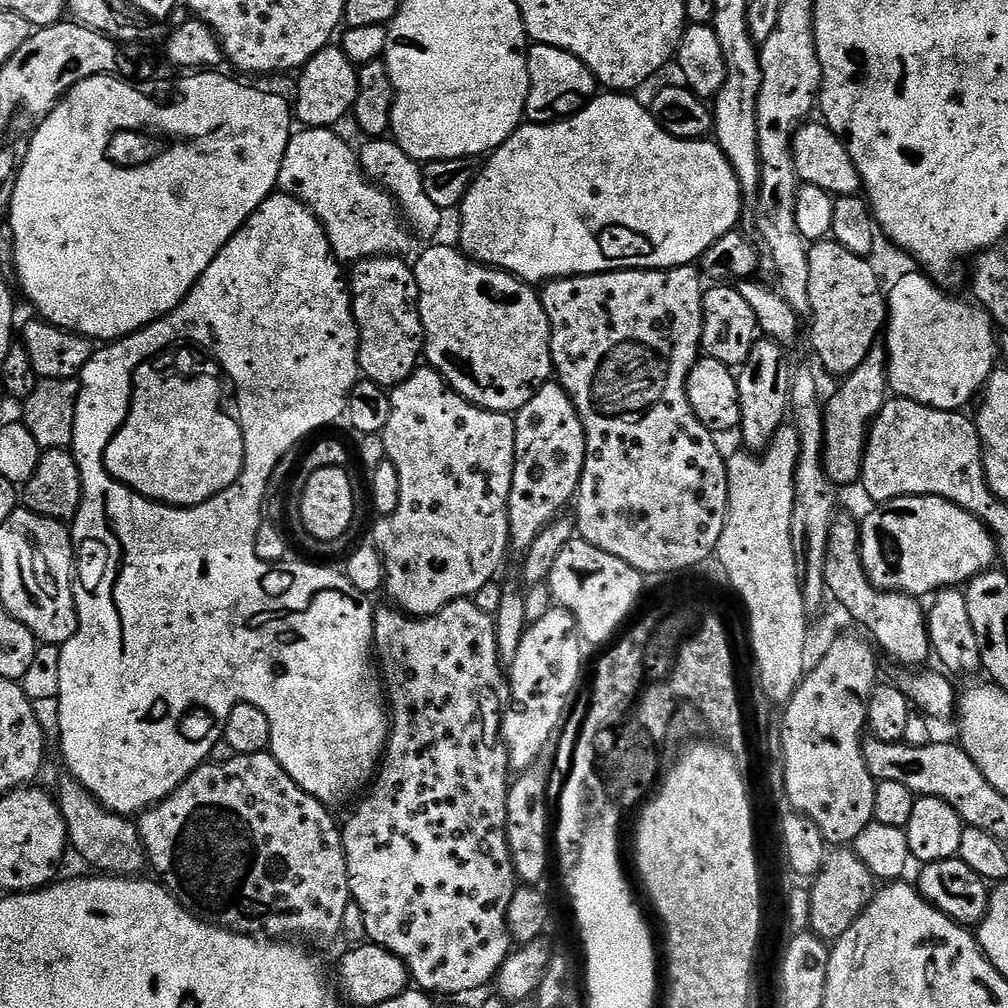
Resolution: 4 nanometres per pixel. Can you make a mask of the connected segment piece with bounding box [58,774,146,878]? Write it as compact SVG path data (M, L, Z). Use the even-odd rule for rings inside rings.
M64 774L60 780L60 796L58 792L60 813L68 831L68 842L71 851L76 851L97 873L109 876L136 878L146 868L146 853L140 837L140 829L127 816L112 812L82 782L78 782L71 774Z

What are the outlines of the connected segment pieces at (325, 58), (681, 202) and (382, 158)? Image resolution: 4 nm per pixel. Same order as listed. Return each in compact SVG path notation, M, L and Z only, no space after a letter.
M339 46L318 50L310 62L306 62L299 73L300 85L296 88L294 116L301 125L310 128L332 128L345 115L351 113L358 98L358 68L346 58Z
M597 94L593 96L590 103L584 109L576 113L575 116L568 117L567 120L557 120L551 124L534 124L531 122L521 123L520 127L513 132L510 138L506 138L506 142L502 142L502 146L498 146L495 152L491 153L483 161L479 174L476 175L475 182L470 186L470 190L464 196L458 209L460 215L460 241L458 247L464 255L477 264L486 264L490 268L503 268L512 276L517 276L519 280L533 286L543 286L549 280L564 280L567 276L597 276L603 272L627 272L629 270L647 270L650 268L680 268L684 264L695 265L697 261L703 257L706 250L710 250L710 246L714 246L714 242L718 242L718 238L722 238L728 232L733 231L737 227L736 224L740 220L740 204L742 205L742 197L740 195L740 187L738 186L738 178L734 174L734 170L730 166L730 162L726 158L726 154L722 154L722 150L711 139L701 138L698 140L683 140L682 138L674 138L670 134L666 134L666 130L662 130L662 126L658 126L658 122L652 117L651 111L647 107L644 108L635 100L632 94Z
M372 138L364 143L366 144L363 147L359 147L358 155L360 164L368 178L374 182L379 182L385 191L393 195L405 223L408 224L415 237L435 239L434 236L442 226L444 212L443 209L434 206L434 202L431 202L430 198L427 197L422 181L423 165L419 161L410 158L401 147L398 147L394 140Z

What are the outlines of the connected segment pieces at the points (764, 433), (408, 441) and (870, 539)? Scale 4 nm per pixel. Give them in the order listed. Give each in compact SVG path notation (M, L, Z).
M767 338L757 339L751 354L737 373L739 382L740 427L743 447L747 451L760 453L768 448L783 423L791 403L792 369L790 370L785 349Z
M431 366L417 367L401 384L397 384L390 392L392 405L390 406L390 422L386 422L383 430L384 455L398 470L398 506L394 514L387 518L377 519L376 529L373 530L371 539L376 549L382 554L386 566L386 593L393 605L401 612L410 616L433 616L438 610L442 610L455 600L472 598L482 589L486 583L497 579L496 571L504 560L504 555L510 552L508 538L508 499L510 498L510 486L512 475L516 465L516 421L507 412L489 412L487 408L480 408L470 403L466 398L457 394L449 384L445 382L440 373Z
M903 496L902 498L894 498L887 500L884 504L873 507L873 511L860 522L860 560L863 562L863 568L867 572L868 580L876 588L880 588L884 592L904 592L907 596L917 598L931 597L942 588L954 588L957 586L967 585L968 581L973 580L978 574L989 571L993 567L992 563L997 563L998 553L996 551L996 537L993 536L991 530L981 522L974 514L970 514L966 510L962 510L954 502L943 500L937 496Z

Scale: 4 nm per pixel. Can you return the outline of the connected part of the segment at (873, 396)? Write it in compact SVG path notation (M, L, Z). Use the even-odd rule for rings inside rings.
M877 342L867 360L839 381L840 389L824 404L824 472L837 486L856 484L864 465L864 445L873 420L890 399L888 350Z

